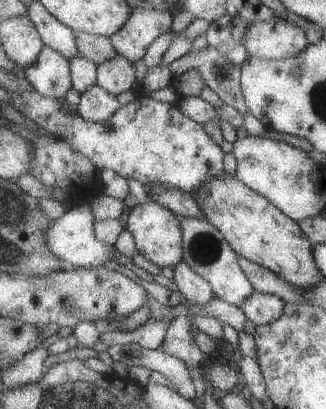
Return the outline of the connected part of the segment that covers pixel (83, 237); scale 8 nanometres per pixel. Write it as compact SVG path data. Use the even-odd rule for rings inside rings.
M80 202L76 208L69 209L62 218L53 220L54 224L46 230L46 244L50 250L62 260L75 267L102 266L112 258L112 252L117 252L110 248L108 244L100 242L96 238L96 219L93 212L92 204Z

